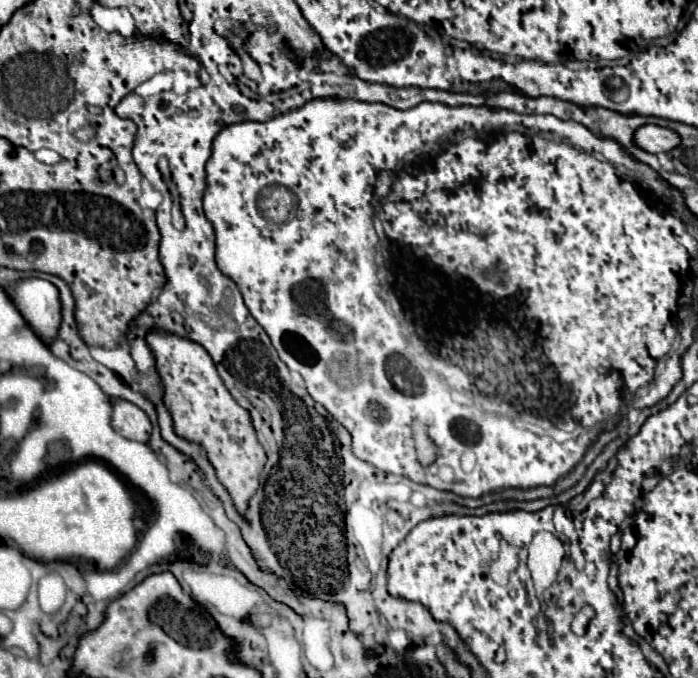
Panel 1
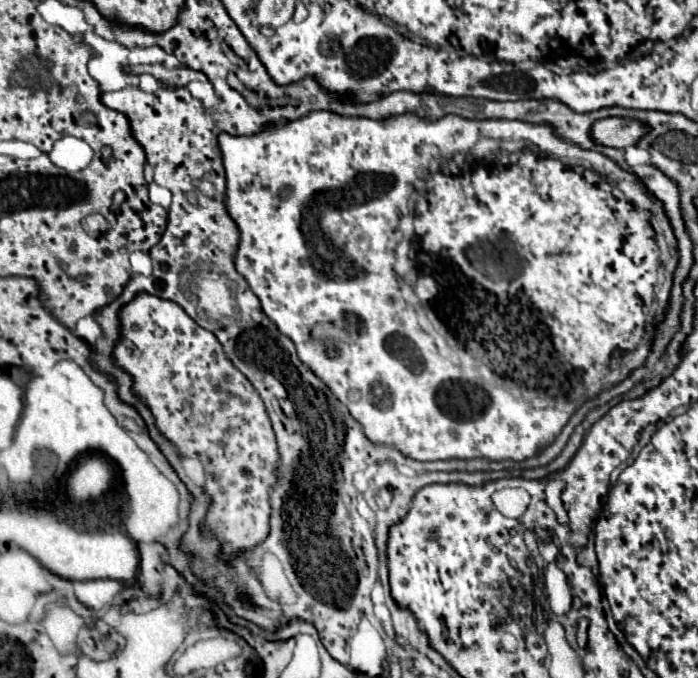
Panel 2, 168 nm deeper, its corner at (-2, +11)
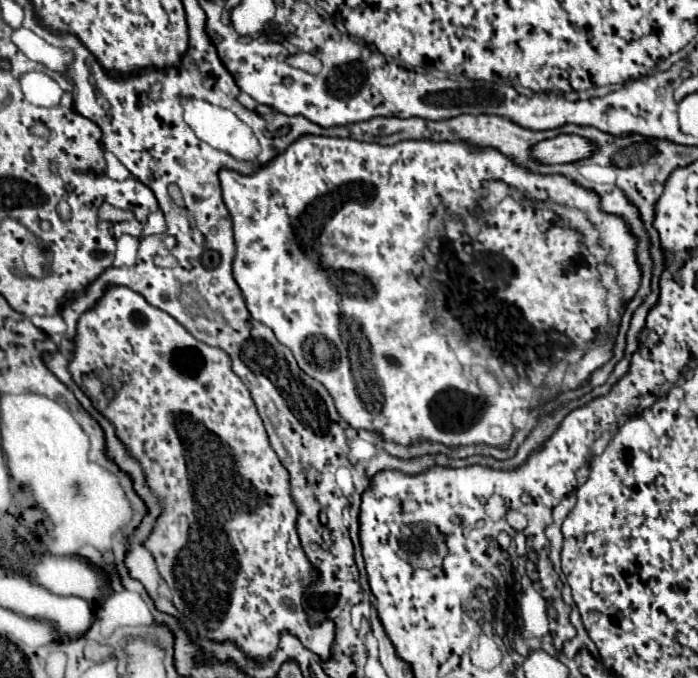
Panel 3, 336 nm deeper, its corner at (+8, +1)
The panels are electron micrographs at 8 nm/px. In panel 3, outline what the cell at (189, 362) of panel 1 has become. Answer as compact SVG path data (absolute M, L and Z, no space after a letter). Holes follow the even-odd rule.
M110 287L106 291L106 295L100 299L100 303L92 309L86 311L80 317L78 323L78 337L76 337L76 349L74 349L74 359L70 363L70 373L74 377L76 383L80 383L82 375L88 375L90 371L100 369L100 371L108 371L108 377L102 379L102 383L106 385L104 393L108 397L108 407L106 407L106 417L112 421L112 425L116 427L118 437L124 441L124 445L128 447L128 451L140 461L148 485L150 489L158 495L164 505L164 511L156 520L156 525L152 531L152 535L146 541L146 547L154 553L156 563L158 563L158 571L164 577L164 581L170 587L172 593L172 601L178 607L178 611L182 615L188 615L196 627L198 627L198 639L208 637L214 641L226 641L232 639L238 647L242 647L242 651L250 657L268 657L278 643L278 635L280 631L292 631L302 643L304 647L308 647L310 651L314 651L316 655L320 655L322 659L328 659L330 655L330 645L334 639L334 627L332 621L326 621L318 627L308 627L304 609L300 605L302 599L302 591L304 587L316 579L316 571L312 571L300 541L298 541L298 533L296 533L296 505L292 503L290 497L290 481L288 481L288 471L282 467L278 455L272 451L262 419L256 411L256 405L246 389L246 385L240 381L240 377L236 377L230 369L230 359L222 349L210 347L198 339L194 339L174 317L170 317L168 313L160 311L158 307L152 307L140 293L128 289L128 287ZM186 351L196 351L198 359L196 363L174 363L174 355L178 353L186 353Z

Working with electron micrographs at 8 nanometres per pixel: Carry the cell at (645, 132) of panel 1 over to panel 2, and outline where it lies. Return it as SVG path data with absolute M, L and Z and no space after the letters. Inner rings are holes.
M610 117L610 119L600 119L592 125L590 137L598 145L606 147L630 147L636 145L636 141L646 133L646 125L640 121L632 119L620 119L620 117Z

